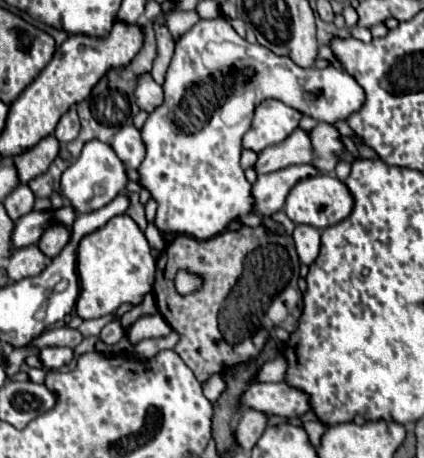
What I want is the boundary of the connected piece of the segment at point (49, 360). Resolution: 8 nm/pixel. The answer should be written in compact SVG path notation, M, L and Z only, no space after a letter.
M47 347L39 353L39 359L45 369L59 369L73 359L71 347Z

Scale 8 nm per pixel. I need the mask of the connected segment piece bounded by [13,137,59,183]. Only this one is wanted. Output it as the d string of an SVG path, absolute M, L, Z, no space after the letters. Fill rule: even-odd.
M43 137L35 147L13 157L13 165L17 169L19 181L29 183L33 177L43 175L49 169L51 161L57 157L57 153L59 153L57 139L55 137Z

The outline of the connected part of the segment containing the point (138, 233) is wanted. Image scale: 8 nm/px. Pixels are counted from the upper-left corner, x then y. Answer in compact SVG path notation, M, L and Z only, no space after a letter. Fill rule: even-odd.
M117 215L105 227L81 239L77 249L77 271L81 283L77 315L81 319L93 319L115 313L123 303L141 303L153 289L155 259L139 225L129 215Z

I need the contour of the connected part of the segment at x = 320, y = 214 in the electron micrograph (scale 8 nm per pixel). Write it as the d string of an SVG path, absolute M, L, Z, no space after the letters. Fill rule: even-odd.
M315 175L315 177L301 179L291 189L285 203L285 213L295 223L313 225L317 229L337 225L337 221L343 221L345 217L349 217L349 209L353 209L353 197L349 197L349 189L345 189L345 183L333 175Z

